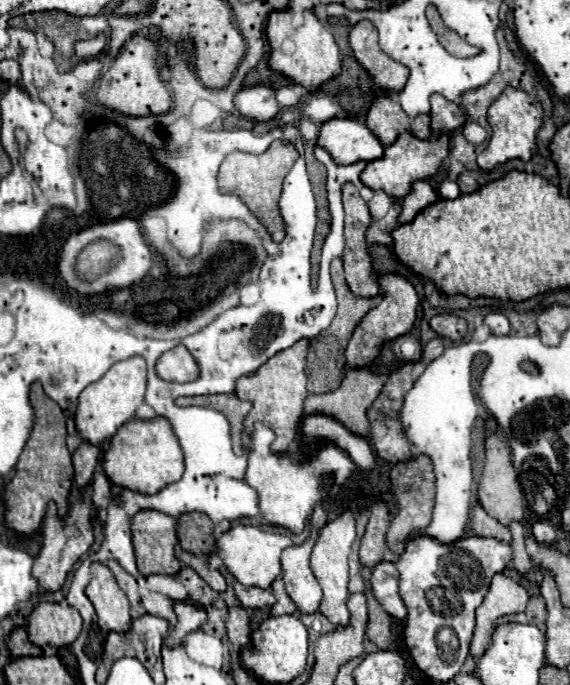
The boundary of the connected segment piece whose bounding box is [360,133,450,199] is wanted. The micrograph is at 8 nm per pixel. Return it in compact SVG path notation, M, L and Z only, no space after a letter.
M402 133L400 139L396 139L396 143L388 145L384 149L384 155L376 161L370 161L366 165L366 169L360 173L360 179L366 187L370 189L382 189L386 191L390 197L394 199L402 199L404 195L410 193L410 185L416 179L428 179L432 177L440 163L444 161L444 157L450 153L450 137L444 133L440 137L432 137L432 139L418 139L412 133Z

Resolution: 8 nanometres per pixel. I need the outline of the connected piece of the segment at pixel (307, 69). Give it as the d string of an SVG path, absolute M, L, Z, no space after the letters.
M292 9L272 11L266 23L266 37L270 43L270 69L286 75L308 91L316 91L340 73L340 49L332 33L316 19L312 11L302 11L300 15Z

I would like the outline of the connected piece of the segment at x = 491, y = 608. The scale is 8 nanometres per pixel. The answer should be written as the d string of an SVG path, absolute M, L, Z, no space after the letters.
M502 573L494 575L490 589L484 597L484 603L476 609L476 629L470 643L470 655L478 659L488 649L496 619L504 615L522 613L526 609L526 603L528 593L520 583L508 579Z

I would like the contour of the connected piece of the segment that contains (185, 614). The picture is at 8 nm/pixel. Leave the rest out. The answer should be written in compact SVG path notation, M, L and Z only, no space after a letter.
M174 601L174 611L178 617L178 623L164 641L168 647L178 647L186 635L200 629L206 623L206 611L204 611L204 607L200 607L200 603Z

